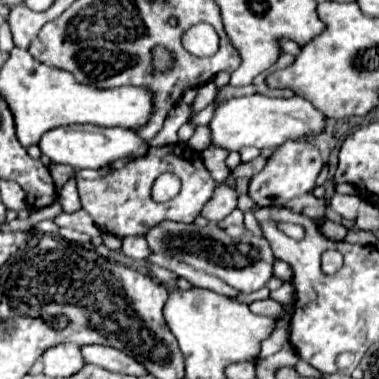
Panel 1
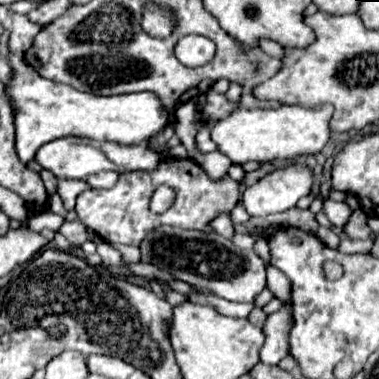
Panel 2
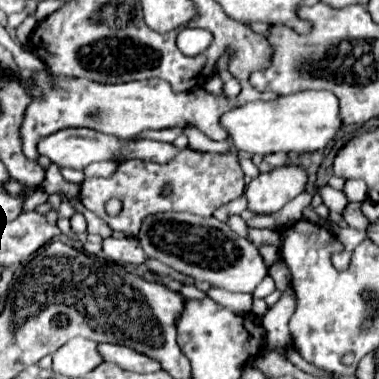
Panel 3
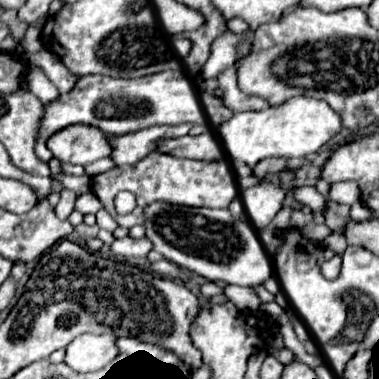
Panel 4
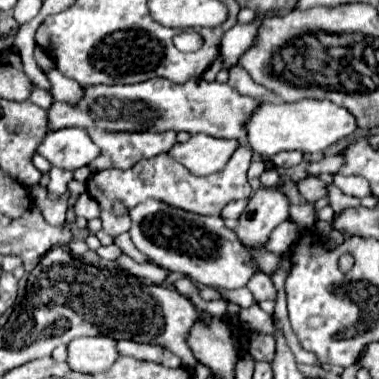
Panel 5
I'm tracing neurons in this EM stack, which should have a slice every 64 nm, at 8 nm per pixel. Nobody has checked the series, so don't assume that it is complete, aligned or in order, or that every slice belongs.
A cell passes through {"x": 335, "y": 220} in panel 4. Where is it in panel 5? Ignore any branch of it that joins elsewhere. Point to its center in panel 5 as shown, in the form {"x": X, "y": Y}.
{"x": 339, "y": 201}

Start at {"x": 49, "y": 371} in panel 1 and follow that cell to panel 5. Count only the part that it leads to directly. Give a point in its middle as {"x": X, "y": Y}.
{"x": 89, "y": 355}

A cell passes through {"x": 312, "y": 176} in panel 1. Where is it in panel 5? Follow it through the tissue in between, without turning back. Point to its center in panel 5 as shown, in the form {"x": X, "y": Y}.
{"x": 269, "y": 207}

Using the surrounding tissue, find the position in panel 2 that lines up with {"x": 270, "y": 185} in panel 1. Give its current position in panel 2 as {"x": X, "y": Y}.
{"x": 267, "y": 195}

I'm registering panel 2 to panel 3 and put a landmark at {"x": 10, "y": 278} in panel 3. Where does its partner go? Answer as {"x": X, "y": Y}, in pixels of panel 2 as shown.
{"x": 7, "y": 289}

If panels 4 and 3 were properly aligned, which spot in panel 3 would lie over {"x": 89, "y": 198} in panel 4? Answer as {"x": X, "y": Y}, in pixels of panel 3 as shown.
{"x": 80, "y": 202}

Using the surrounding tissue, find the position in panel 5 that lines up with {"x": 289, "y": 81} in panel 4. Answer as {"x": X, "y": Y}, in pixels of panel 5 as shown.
{"x": 297, "y": 77}

